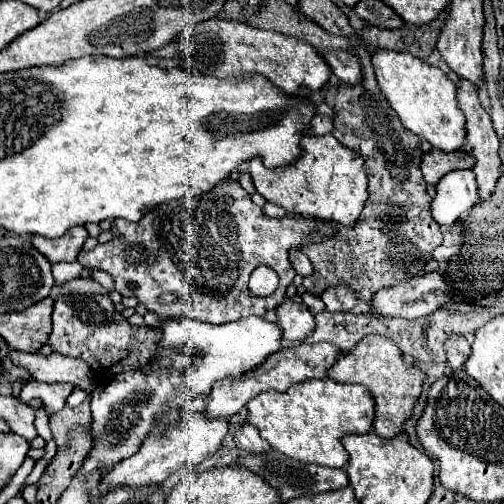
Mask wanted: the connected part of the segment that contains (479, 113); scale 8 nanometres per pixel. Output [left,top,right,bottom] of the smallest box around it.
[458,79,500,199]

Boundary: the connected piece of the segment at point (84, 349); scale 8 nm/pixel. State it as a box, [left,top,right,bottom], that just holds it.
[48,277,162,383]

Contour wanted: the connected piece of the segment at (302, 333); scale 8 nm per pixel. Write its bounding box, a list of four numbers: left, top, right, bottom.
[276,299,314,341]

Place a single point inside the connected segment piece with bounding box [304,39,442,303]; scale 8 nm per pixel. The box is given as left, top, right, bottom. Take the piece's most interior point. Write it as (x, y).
(394, 237)

